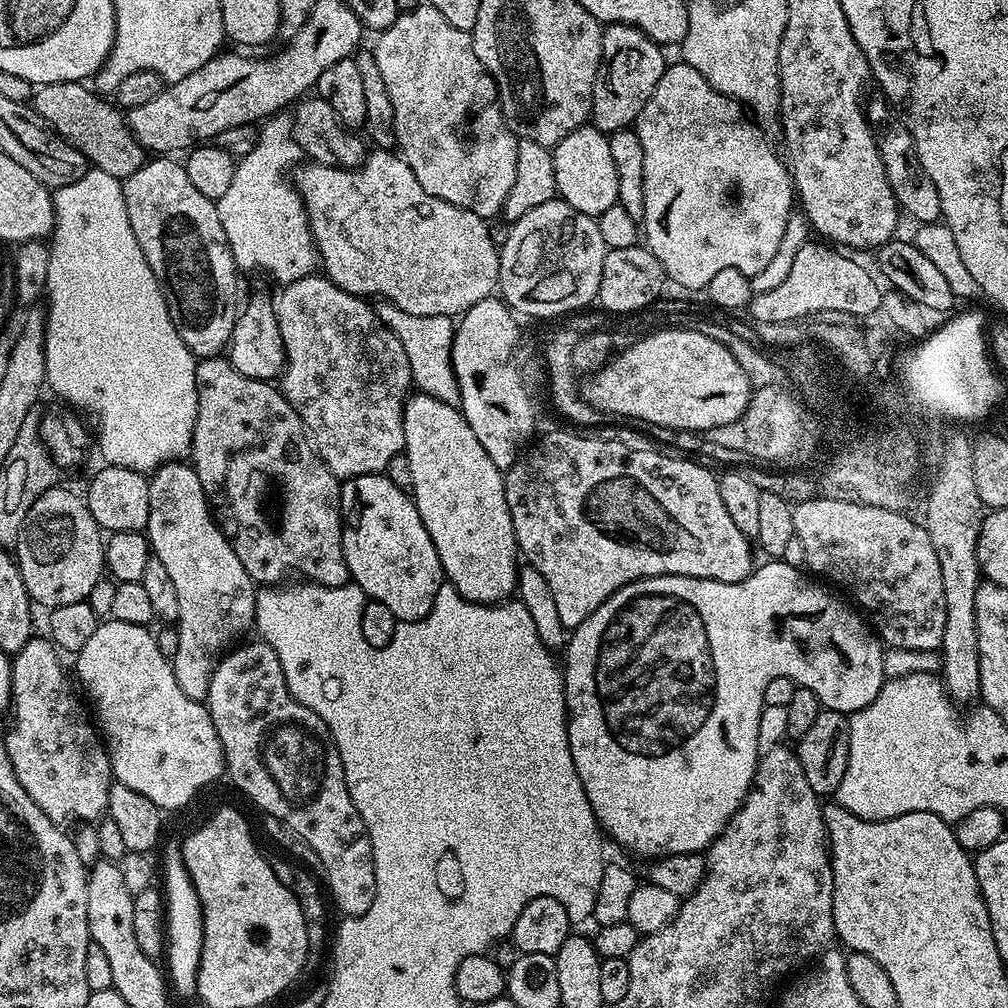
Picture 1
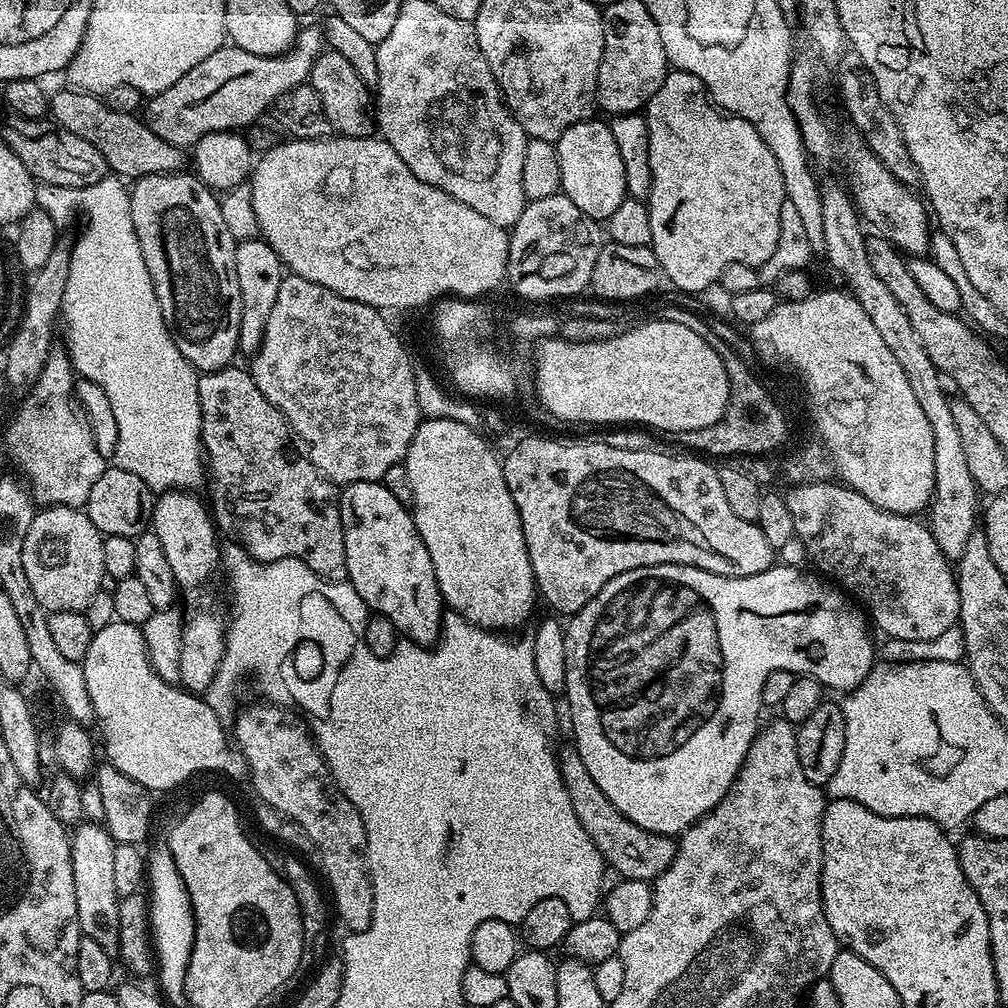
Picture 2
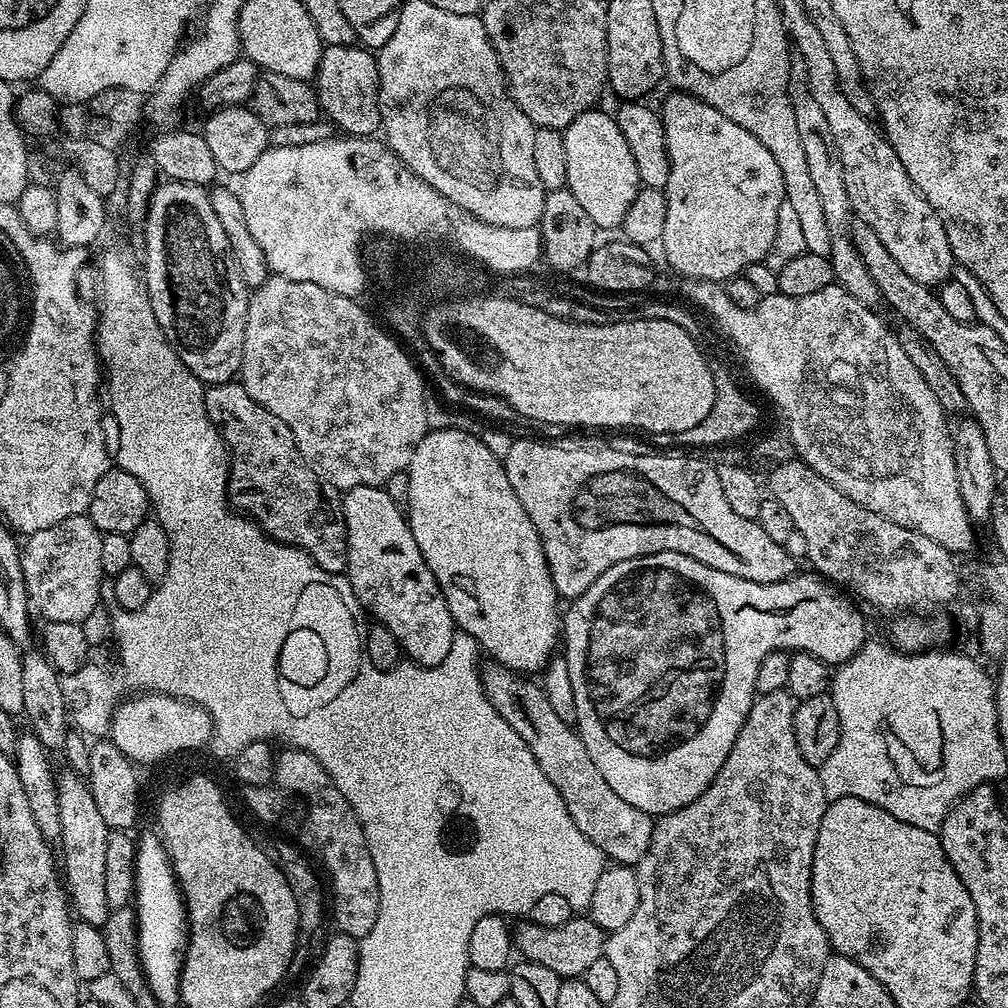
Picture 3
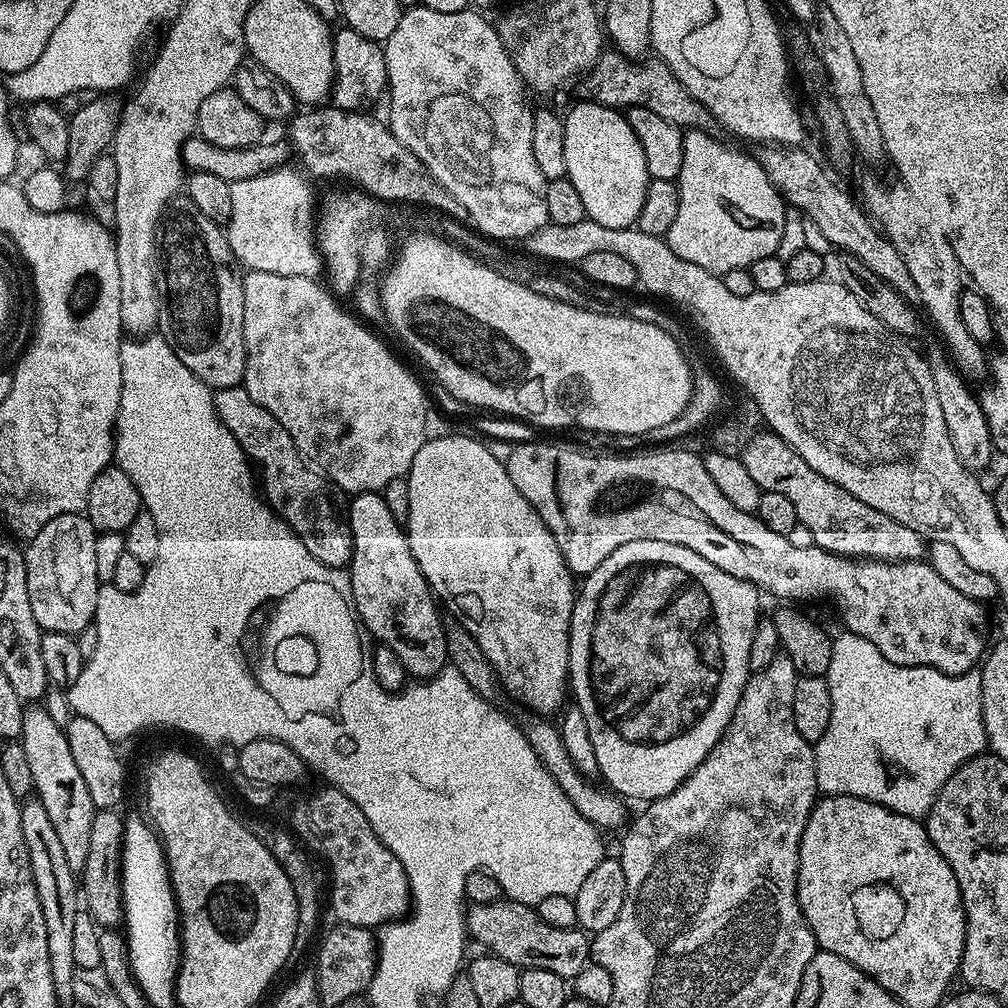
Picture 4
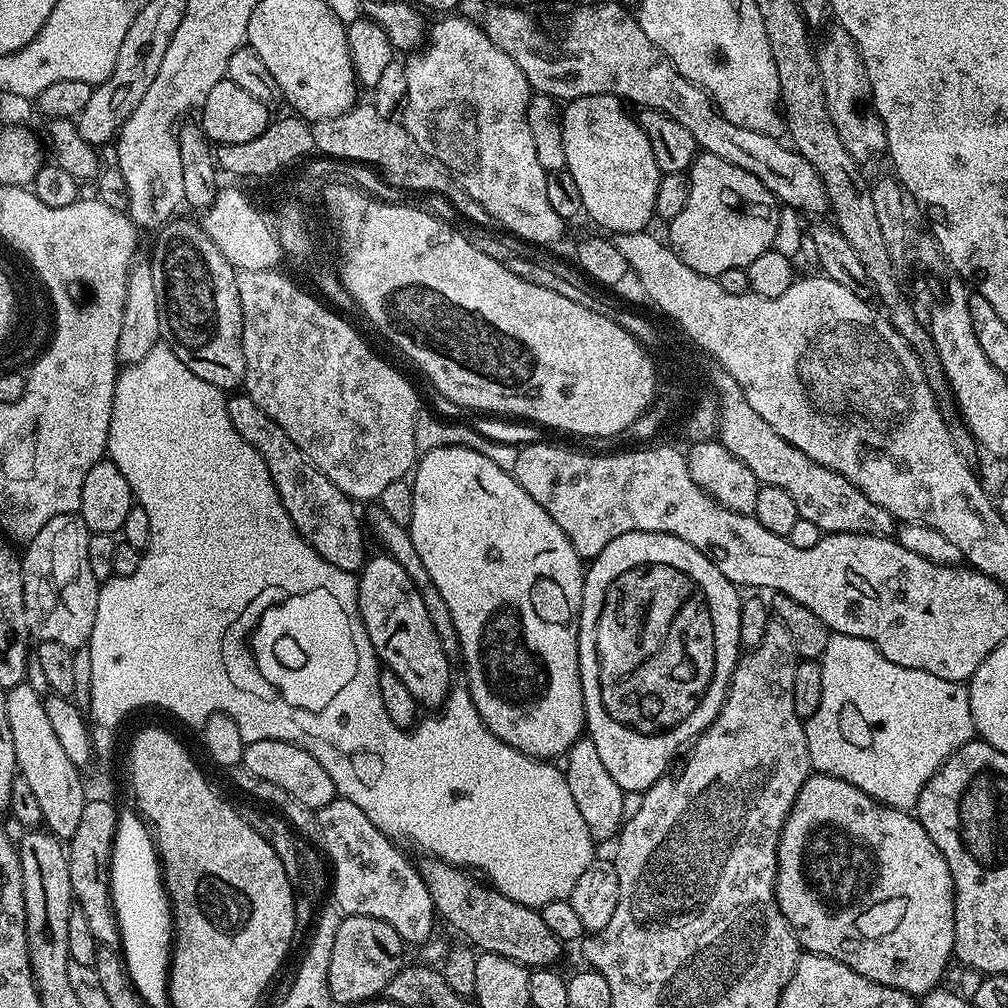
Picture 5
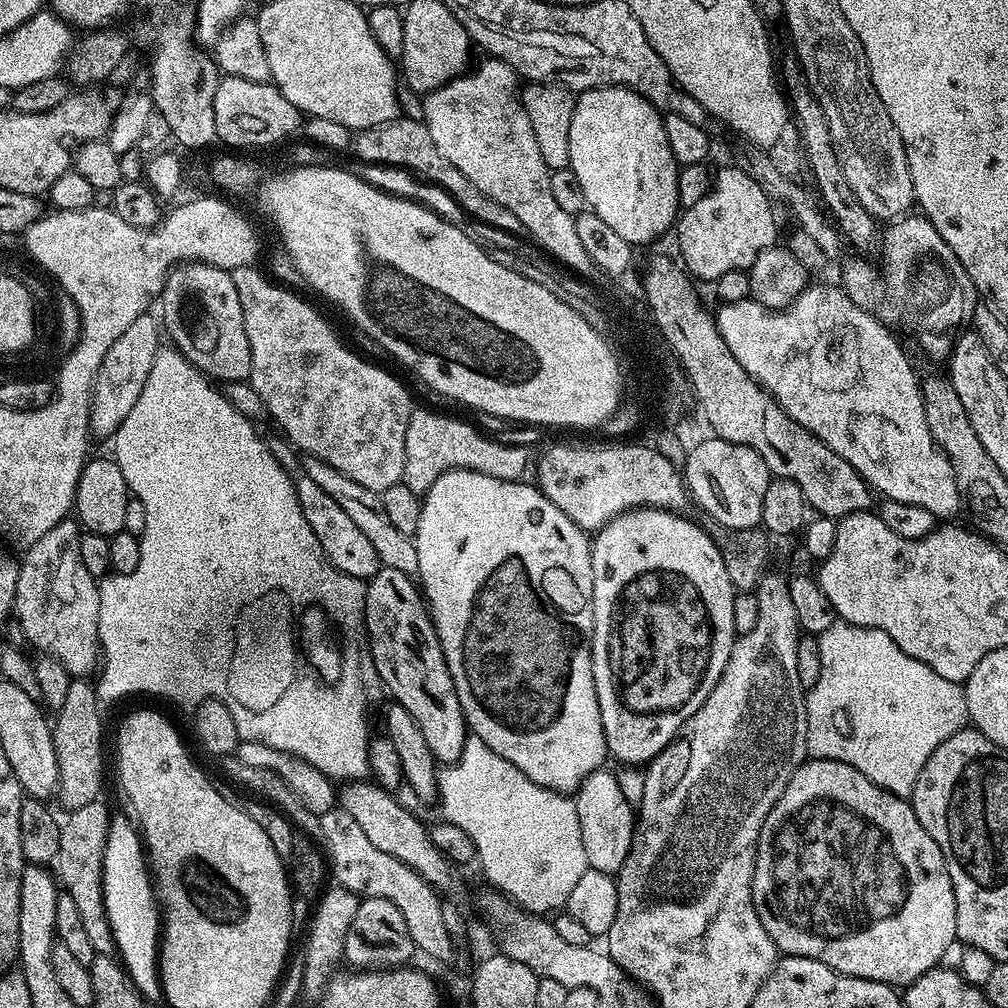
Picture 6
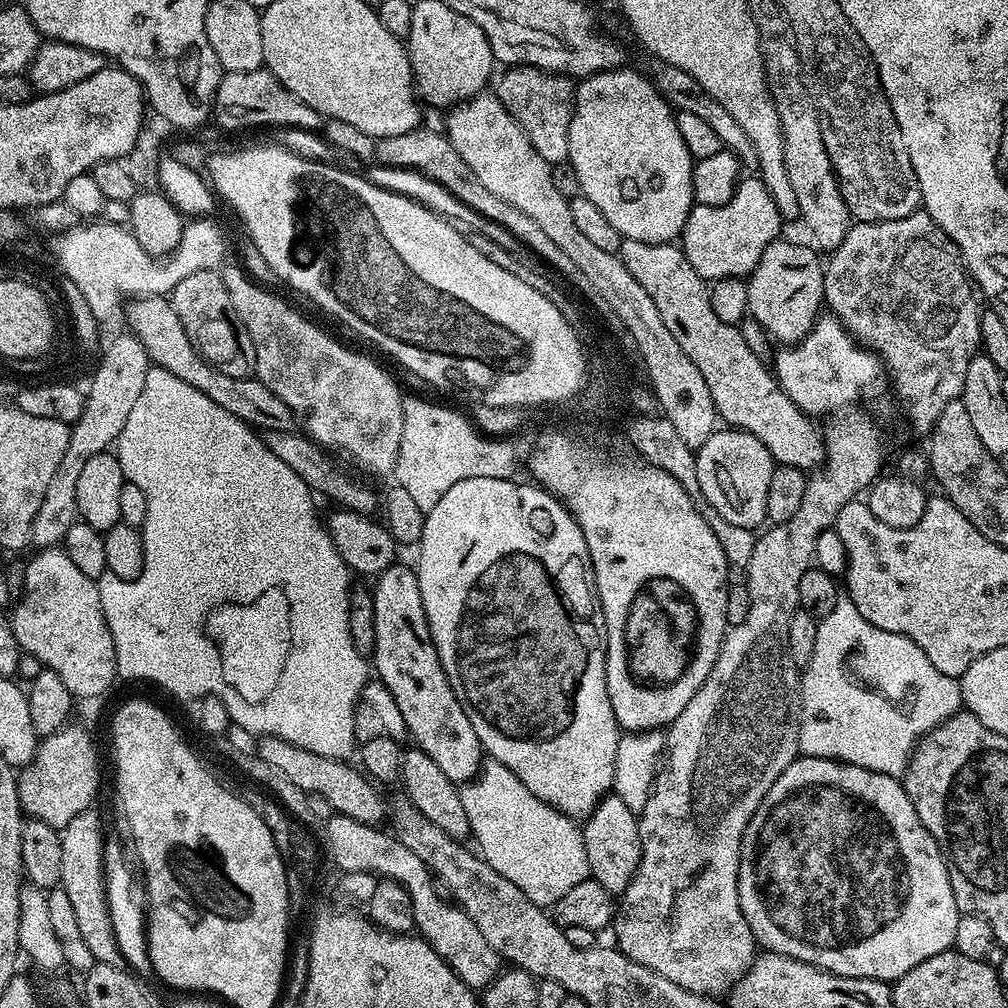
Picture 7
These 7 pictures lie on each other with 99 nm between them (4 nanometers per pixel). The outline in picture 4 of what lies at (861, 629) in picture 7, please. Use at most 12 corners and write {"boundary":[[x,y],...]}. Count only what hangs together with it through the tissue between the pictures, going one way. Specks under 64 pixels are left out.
{"boundary":[[832,642],[824,796],[927,817],[988,748],[979,671]]}

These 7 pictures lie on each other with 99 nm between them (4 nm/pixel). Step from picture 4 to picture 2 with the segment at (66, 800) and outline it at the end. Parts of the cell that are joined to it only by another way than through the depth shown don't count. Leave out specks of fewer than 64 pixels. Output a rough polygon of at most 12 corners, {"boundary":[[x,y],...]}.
{"boundary":[[103,824],[71,833],[78,926],[115,953],[117,843]]}

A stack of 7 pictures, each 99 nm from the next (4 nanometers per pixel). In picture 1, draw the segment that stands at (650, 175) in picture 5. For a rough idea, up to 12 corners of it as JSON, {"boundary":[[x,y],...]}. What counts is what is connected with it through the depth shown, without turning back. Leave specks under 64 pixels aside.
{"boundary":[[605,133],[556,144],[559,199],[595,218],[618,202]]}

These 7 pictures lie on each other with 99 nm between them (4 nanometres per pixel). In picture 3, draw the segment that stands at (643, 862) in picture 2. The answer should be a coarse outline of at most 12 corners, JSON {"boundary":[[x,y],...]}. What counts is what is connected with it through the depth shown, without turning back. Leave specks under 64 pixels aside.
{"boundary":[[479,669],[574,826],[635,866],[653,817],[614,794],[535,679]]}

